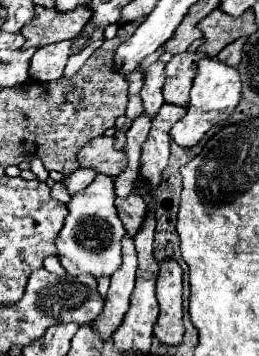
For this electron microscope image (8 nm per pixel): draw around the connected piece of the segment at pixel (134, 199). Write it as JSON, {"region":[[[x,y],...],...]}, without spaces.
{"region":[[[129,195],[127,199],[117,197],[117,209],[121,213],[121,221],[129,235],[137,235],[137,231],[145,223],[145,215],[149,213],[149,207],[141,195]]]}

